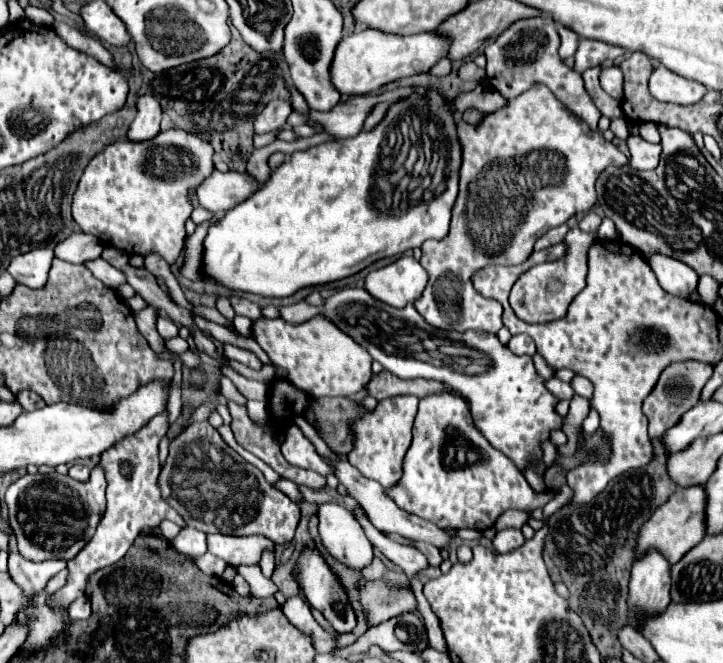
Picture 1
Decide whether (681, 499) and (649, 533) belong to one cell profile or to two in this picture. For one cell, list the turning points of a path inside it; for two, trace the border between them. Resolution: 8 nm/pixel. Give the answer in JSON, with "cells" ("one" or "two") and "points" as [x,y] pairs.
{"cells":"one","points":[[673,519]]}

